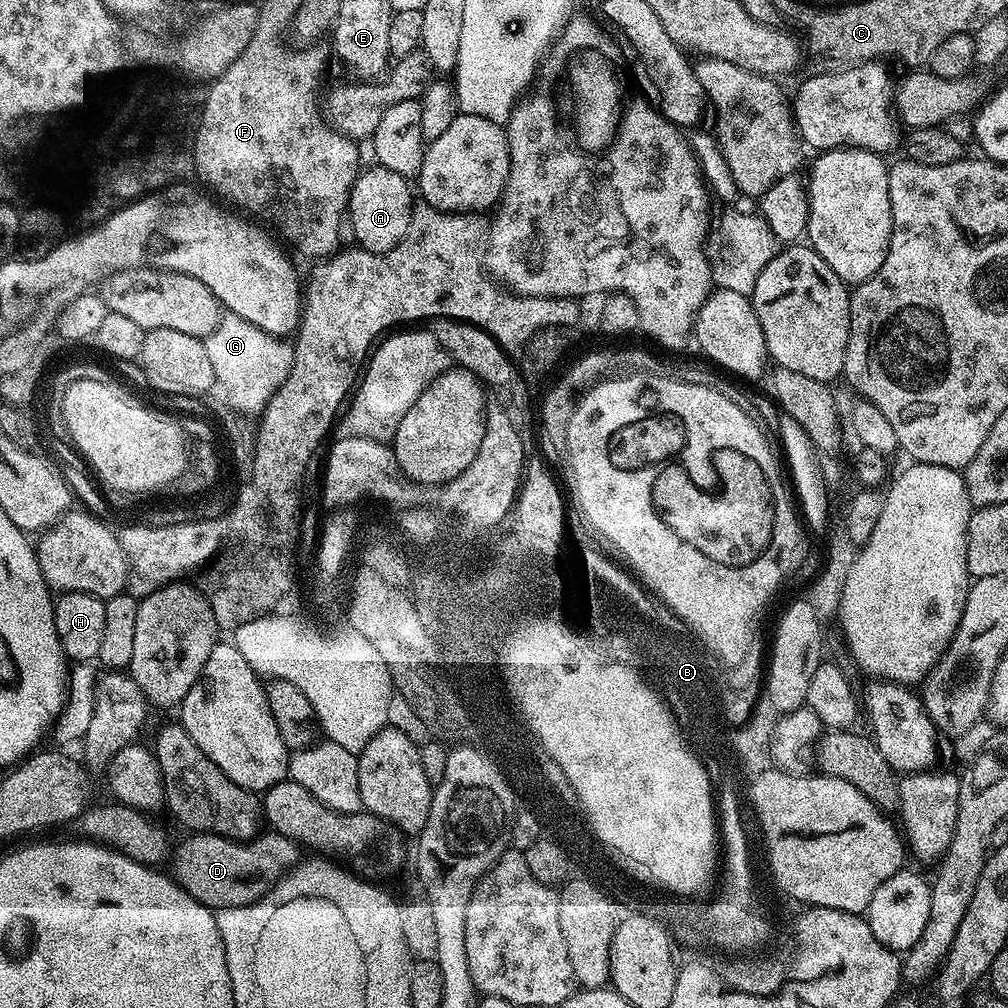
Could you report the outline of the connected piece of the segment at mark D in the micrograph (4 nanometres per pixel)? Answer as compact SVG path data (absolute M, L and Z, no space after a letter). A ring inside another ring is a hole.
M271 830L243 842L215 834L192 834L189 837L177 848L175 845L170 856L170 872L186 894L213 910L241 908L254 903L298 863L298 845Z

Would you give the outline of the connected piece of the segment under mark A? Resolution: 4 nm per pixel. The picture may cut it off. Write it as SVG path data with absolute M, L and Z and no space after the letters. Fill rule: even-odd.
M379 166L365 167L357 176L348 199L346 216L354 224L356 244L368 252L389 252L402 242L410 226L414 197L408 189L409 181Z

